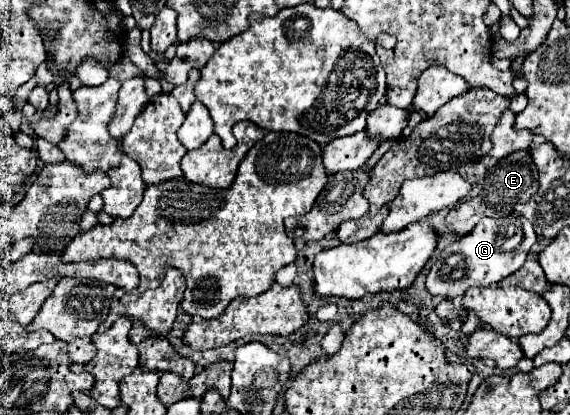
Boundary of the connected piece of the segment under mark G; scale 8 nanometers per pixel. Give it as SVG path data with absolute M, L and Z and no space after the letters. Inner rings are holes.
M484 217L472 233L460 237L452 245L448 245L432 265L428 277L426 277L426 291L434 297L444 299L456 299L466 293L470 287L490 287L506 279L508 275L516 273L530 253L532 245L536 243L536 233L532 223L526 217L504 217L504 219L490 219ZM454 269L466 269L462 279L448 281L448 275Z

